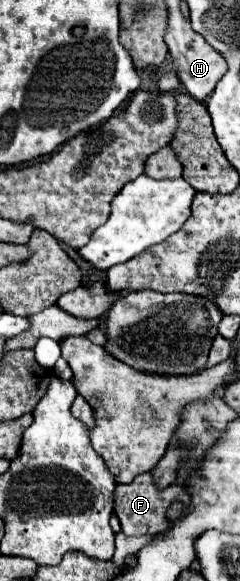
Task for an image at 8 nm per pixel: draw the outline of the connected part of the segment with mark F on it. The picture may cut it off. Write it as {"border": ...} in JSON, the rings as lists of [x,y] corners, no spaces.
{"border":[[[147,472],[147,474],[137,476],[131,484],[119,484],[115,488],[113,500],[115,500],[115,514],[119,516],[123,534],[127,534],[127,536],[145,536],[145,534],[153,536],[153,534],[161,534],[161,532],[167,530],[167,526],[169,526],[169,520],[167,520],[167,508],[169,508],[169,504],[173,500],[189,504],[189,494],[179,484],[167,486],[163,490],[155,488],[153,476]]]}

